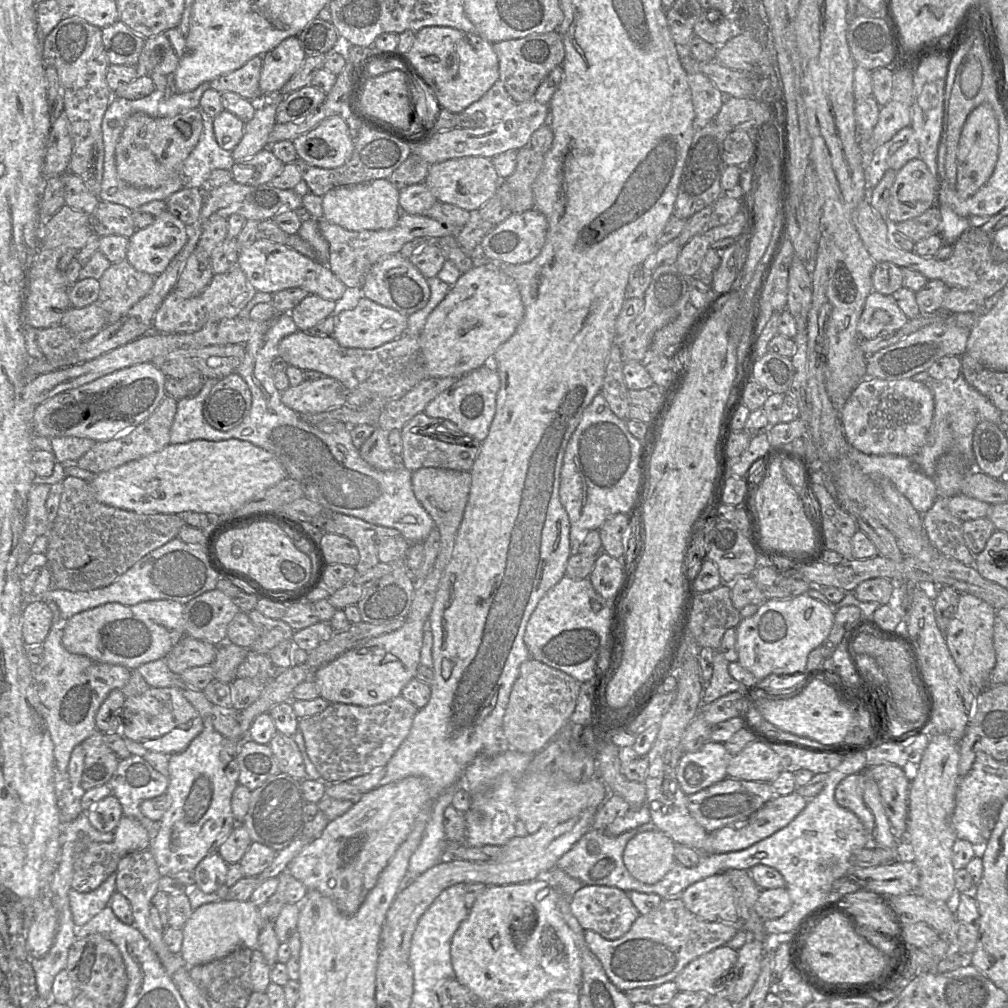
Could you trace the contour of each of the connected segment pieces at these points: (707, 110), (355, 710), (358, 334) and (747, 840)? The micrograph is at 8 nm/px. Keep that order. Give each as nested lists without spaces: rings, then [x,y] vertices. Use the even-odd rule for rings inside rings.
[[[702,73],[687,74],[696,118],[696,129],[714,121],[725,96],[714,83]]]
[[[402,695],[374,706],[330,703],[321,713],[301,718],[298,729],[302,732],[306,752],[327,785],[347,782],[357,776],[370,773],[377,767],[386,766],[402,742],[407,738],[418,708]]]
[[[363,296],[355,308],[335,316],[332,337],[346,348],[374,349],[402,336],[406,333],[407,325],[408,316]]]
[[[796,791],[789,795],[776,795],[745,823],[725,826],[710,833],[711,853],[719,854],[746,849],[787,826],[807,805],[808,800]]]

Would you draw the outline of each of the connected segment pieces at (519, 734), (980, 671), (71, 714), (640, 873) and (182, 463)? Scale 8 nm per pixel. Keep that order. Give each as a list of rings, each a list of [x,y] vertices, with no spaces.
[[[534,658],[520,665],[503,716],[502,728],[511,750],[536,754],[568,724],[575,710],[580,682]]]
[[[961,593],[956,611],[946,630],[948,649],[964,677],[976,693],[989,686],[989,675],[996,663],[993,645],[993,625],[996,610],[985,601],[968,593]]]
[[[61,617],[60,622],[51,627],[43,642],[43,657],[37,665],[33,665],[33,677],[37,685],[39,711],[54,744],[55,788],[60,820],[68,823],[84,811],[80,798],[86,792],[81,786],[72,787],[69,781],[68,764],[72,750],[97,730],[95,717],[99,707],[112,690],[122,689],[127,684],[131,670],[68,652],[62,644],[64,622]]]
[[[659,830],[641,832],[628,841],[623,862],[636,880],[655,884],[676,862],[675,842]]]
[[[235,438],[221,441],[197,439],[187,443],[169,444],[160,451],[157,451],[153,454],[130,461],[117,468],[98,473],[96,474],[96,477],[90,482],[90,484],[94,490],[94,495],[99,502],[118,509],[128,510],[140,514],[180,514],[187,511],[192,511],[212,515],[212,521],[214,521],[219,516],[235,513],[241,506],[243,506],[253,497],[265,492],[267,489],[274,486],[286,477],[287,474],[283,465],[274,454],[250,443],[249,441],[242,441]]]

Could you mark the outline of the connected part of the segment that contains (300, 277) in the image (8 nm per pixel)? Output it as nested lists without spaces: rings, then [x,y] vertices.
[[[257,239],[250,246],[242,248],[238,253],[237,266],[259,292],[274,294],[288,288],[302,288],[310,295],[318,295],[336,302],[346,289],[327,265],[310,259],[286,245],[266,239]]]

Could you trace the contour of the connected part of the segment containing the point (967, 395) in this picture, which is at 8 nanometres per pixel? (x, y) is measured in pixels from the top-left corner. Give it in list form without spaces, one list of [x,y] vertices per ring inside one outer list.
[[[927,371],[911,377],[914,381],[924,382],[934,397],[934,414],[924,445],[911,457],[917,467],[928,477],[935,474],[937,460],[948,450],[959,451],[967,465],[974,465],[973,433],[982,421],[1001,425],[1001,413],[983,394],[969,385],[962,374],[956,379],[935,380]]]

